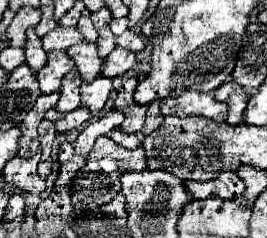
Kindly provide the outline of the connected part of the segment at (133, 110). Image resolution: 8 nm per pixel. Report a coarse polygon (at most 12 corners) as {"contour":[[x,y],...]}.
{"contour":[[128,78],[114,104],[126,116],[122,132],[144,126],[146,106],[132,100],[140,78]]}

